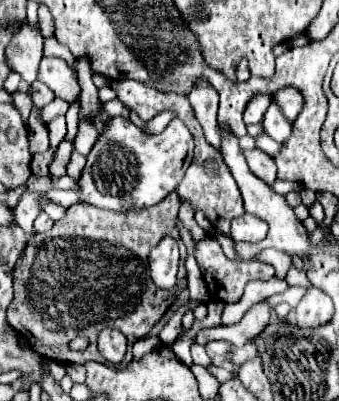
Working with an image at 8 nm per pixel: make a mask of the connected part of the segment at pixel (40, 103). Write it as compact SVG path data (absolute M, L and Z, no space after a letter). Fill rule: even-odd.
M42 82L30 84L30 90L32 90L32 102L36 108L44 108L48 102L54 100L52 90L48 90L48 86L44 86Z

